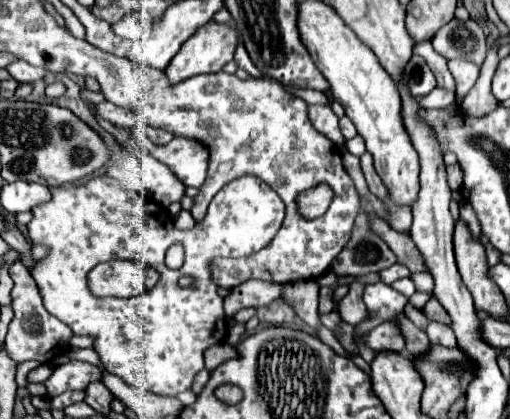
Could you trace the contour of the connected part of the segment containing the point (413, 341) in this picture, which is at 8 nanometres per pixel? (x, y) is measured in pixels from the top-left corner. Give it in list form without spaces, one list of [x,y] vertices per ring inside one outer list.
[[[399,314],[397,318],[397,324],[407,340],[407,352],[409,356],[421,356],[421,352],[427,352],[429,350],[429,338],[425,336],[425,332],[421,332],[411,320],[407,320],[405,314]]]

